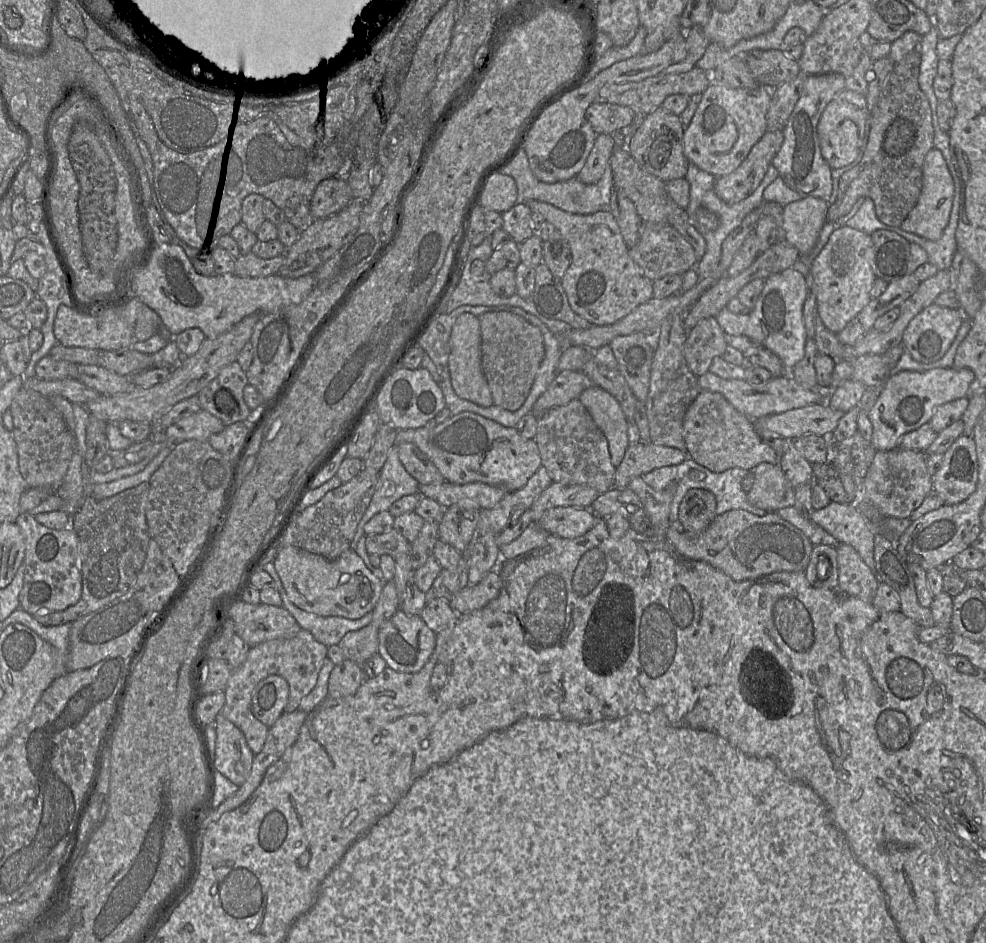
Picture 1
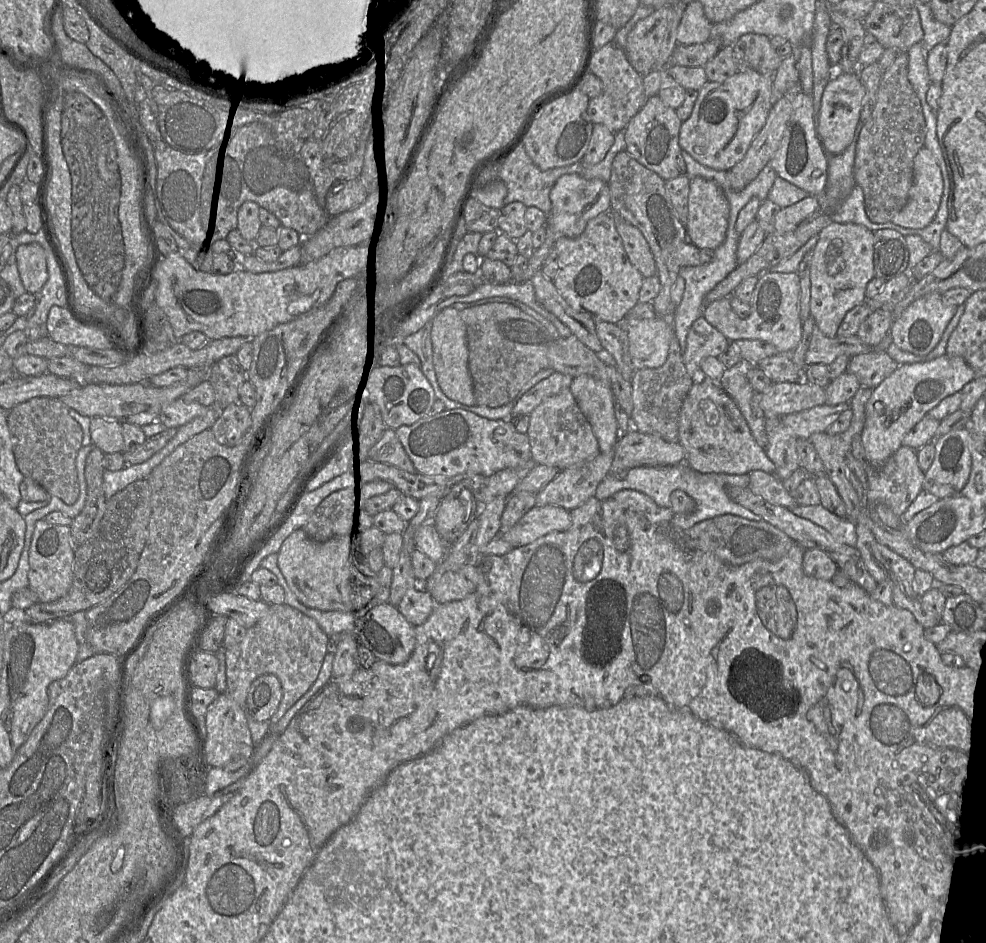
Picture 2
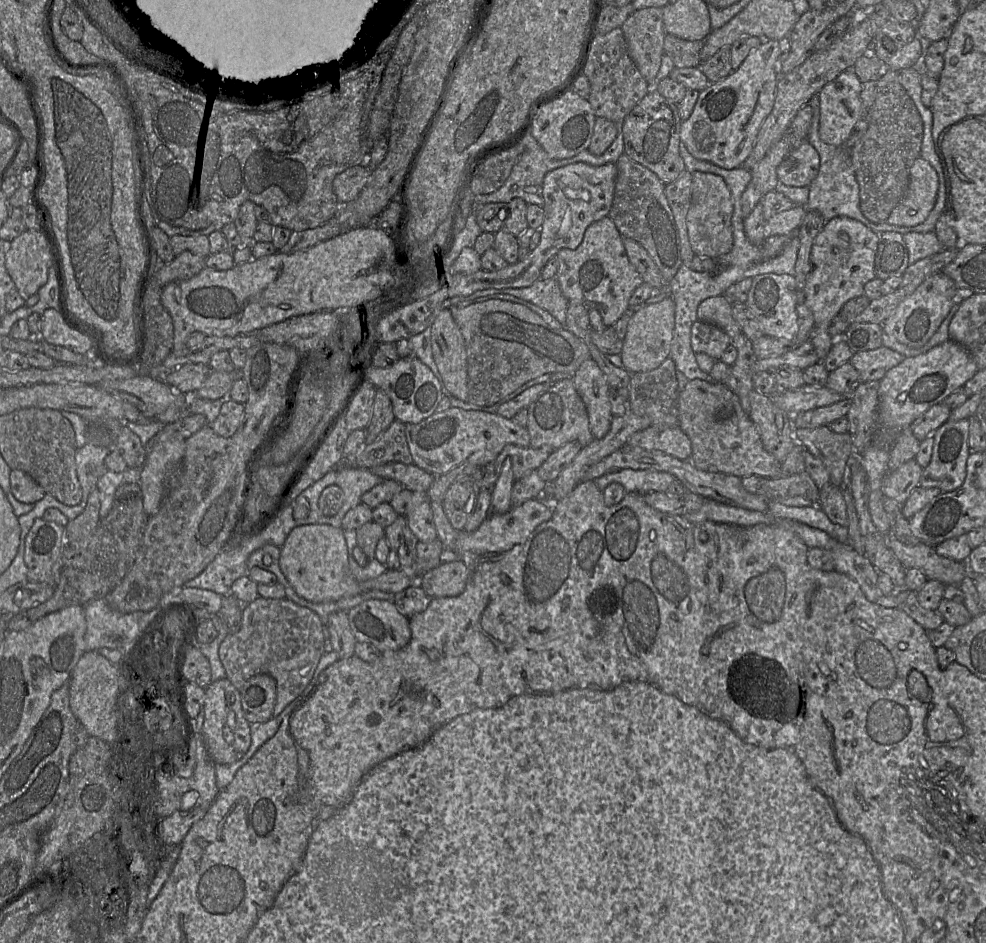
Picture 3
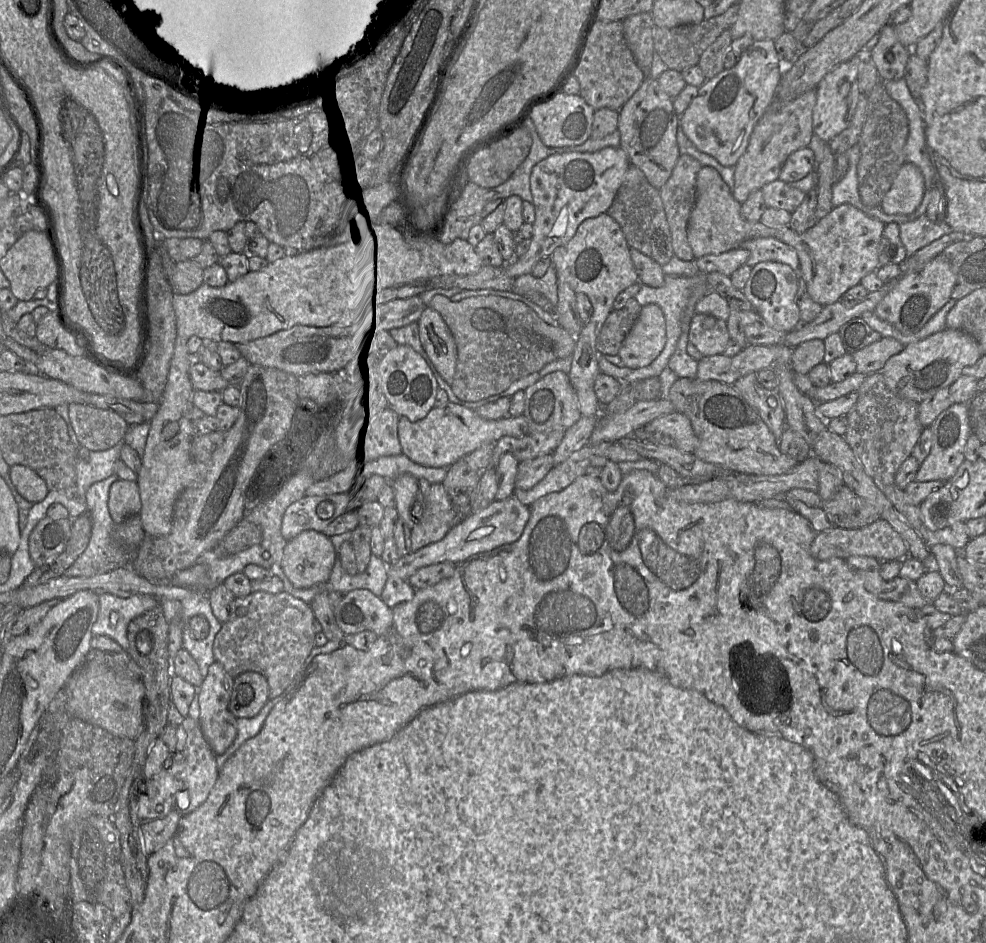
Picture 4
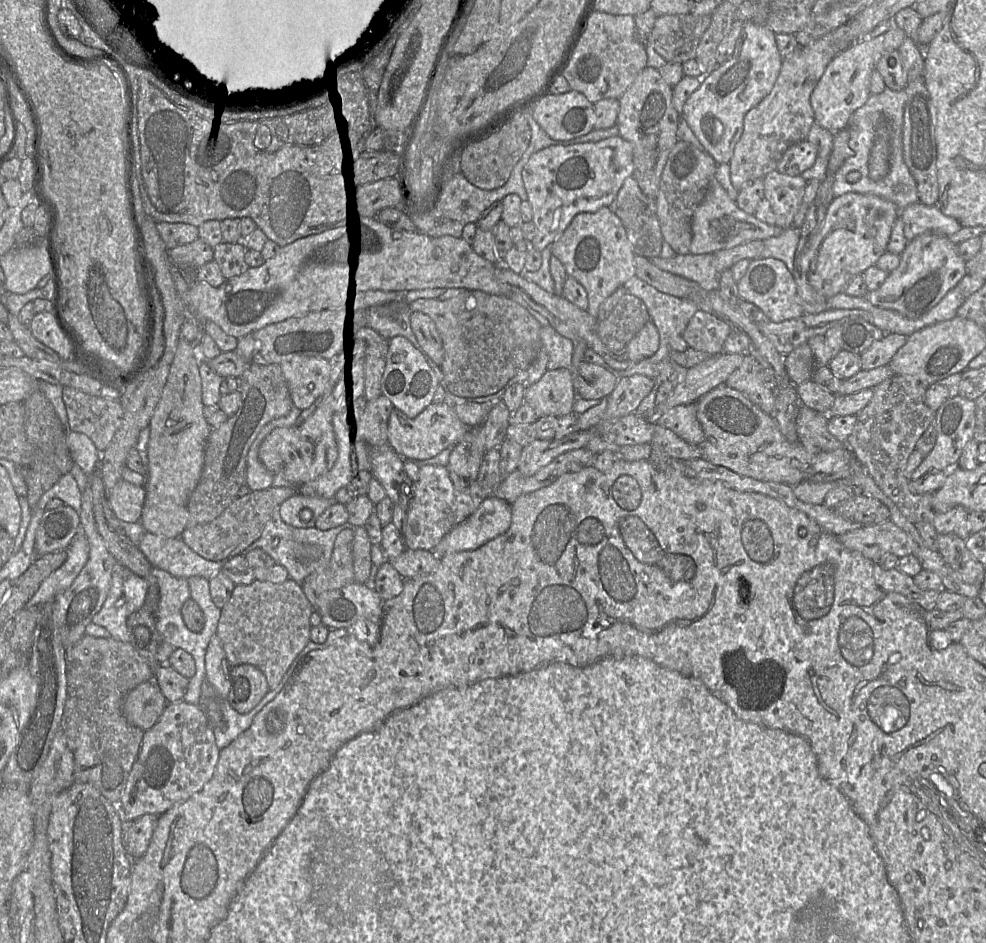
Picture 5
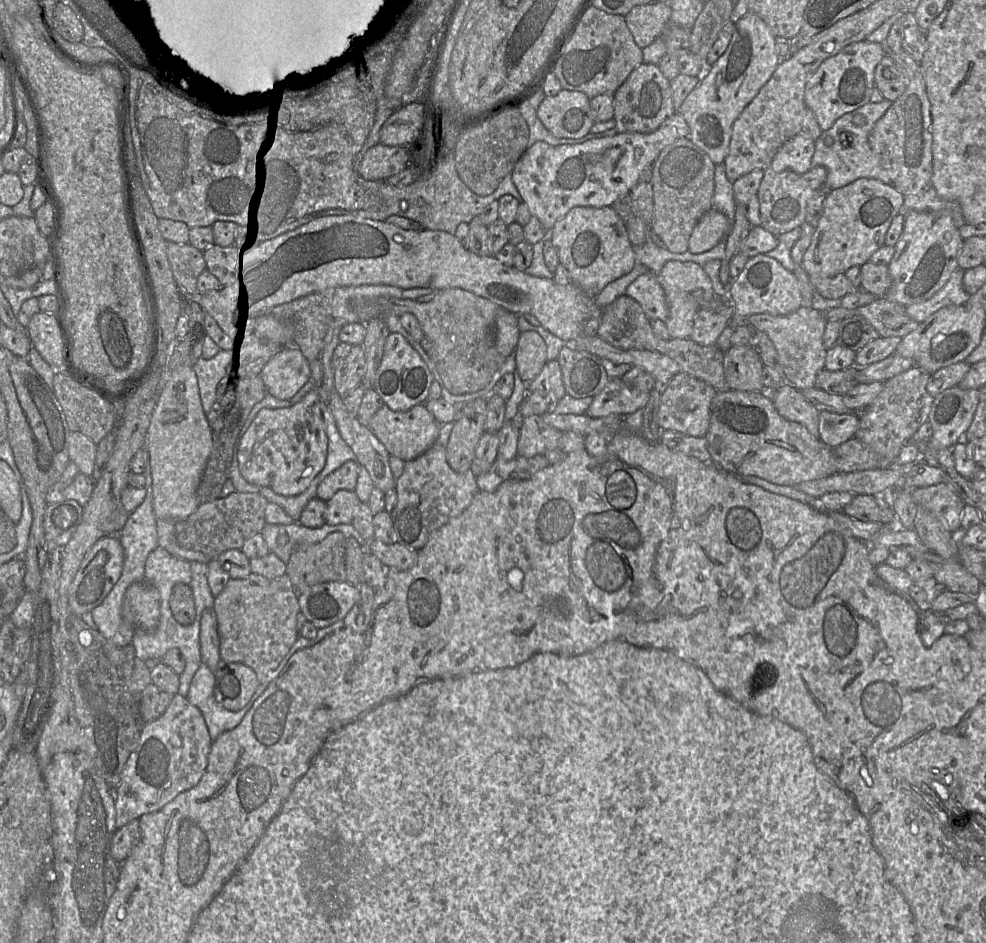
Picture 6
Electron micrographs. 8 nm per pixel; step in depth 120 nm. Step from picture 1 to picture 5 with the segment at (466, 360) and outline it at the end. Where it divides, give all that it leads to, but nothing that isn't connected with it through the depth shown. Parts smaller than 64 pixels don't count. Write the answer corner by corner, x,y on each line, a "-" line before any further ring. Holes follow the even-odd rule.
412,312
410,325
422,349
440,366
444,359
444,349
434,321
422,312

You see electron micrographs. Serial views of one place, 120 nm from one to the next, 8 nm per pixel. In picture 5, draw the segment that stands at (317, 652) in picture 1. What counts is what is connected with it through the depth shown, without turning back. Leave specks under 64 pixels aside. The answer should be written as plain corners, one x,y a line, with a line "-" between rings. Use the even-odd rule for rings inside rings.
290,578
281,584
254,580
250,585
236,585
230,599
221,609
216,632
229,666
253,665
264,673
269,689
276,688
296,657
310,641
310,615
313,612
314,608
306,598
301,585

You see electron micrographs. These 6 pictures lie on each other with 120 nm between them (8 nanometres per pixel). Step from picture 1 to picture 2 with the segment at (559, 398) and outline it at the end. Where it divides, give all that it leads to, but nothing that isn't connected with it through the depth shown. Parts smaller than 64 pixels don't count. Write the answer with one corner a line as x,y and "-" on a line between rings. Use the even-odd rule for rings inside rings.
559,372
553,373
522,395
512,410
512,416
530,415
546,398
570,388
573,378

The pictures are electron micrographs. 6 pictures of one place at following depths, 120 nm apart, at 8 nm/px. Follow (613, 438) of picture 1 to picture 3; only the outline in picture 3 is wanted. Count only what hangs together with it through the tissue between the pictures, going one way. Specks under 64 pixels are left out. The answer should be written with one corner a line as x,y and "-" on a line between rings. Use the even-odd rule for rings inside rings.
589,358
573,373
571,380
586,408
593,440
602,439
608,433
613,418
605,375

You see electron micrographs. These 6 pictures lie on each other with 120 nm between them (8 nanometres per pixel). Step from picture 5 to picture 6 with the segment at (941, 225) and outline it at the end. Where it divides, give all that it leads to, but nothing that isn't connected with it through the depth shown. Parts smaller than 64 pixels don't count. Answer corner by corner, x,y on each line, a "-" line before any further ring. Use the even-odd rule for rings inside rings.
933,186
923,194
904,197
904,204
899,213
904,216
907,212
912,210
949,211
959,229
966,224
961,206
955,201
941,198

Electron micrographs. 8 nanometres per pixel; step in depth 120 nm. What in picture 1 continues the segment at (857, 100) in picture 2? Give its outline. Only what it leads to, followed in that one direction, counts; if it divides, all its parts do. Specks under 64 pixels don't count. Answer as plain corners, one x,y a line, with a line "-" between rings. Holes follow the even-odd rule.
847,88
827,104
819,120
817,131
822,156
831,169
847,166
858,157
868,118
866,95

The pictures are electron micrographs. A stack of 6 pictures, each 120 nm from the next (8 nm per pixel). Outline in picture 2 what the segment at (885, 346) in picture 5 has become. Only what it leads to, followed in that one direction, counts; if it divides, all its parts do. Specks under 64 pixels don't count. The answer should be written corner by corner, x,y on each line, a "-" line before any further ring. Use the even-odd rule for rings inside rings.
873,350
851,357
847,371
857,377
861,386
874,389
898,366
899,364
886,351

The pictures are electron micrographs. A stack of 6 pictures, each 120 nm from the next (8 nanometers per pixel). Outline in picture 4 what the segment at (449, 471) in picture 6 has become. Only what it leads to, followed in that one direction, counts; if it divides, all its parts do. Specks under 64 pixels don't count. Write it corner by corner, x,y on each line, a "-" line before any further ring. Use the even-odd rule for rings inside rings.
430,484
429,493
424,497
423,516
411,528
411,550
440,541
458,521
459,515
443,484

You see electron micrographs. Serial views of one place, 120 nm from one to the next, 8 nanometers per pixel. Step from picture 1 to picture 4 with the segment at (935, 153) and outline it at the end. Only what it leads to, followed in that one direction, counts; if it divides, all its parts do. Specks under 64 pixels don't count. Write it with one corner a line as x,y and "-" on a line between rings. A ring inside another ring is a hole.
905,162
884,195
881,208
887,214
913,213
920,205
924,193
925,179
921,169
911,162

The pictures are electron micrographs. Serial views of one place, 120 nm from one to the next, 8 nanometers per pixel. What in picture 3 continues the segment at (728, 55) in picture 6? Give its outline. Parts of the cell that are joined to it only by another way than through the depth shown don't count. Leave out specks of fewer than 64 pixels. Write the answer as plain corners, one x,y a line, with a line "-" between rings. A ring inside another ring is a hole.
763,40
762,43
756,49
753,49
750,51
746,59
743,61
743,63
737,70
732,71
732,73
728,75
726,78
724,78
723,80
709,84
705,89
699,92
699,95
693,107
692,113
686,120
683,120
681,122
680,132
679,132
680,141
684,143
687,150
693,157
699,160
713,163
724,169
738,168
743,165
744,161
747,159
747,157
750,155
753,149
755,140
757,138
757,135
762,123
771,113
774,106
777,83
780,76
779,70
778,70
779,55
780,55
780,47
779,47
778,40

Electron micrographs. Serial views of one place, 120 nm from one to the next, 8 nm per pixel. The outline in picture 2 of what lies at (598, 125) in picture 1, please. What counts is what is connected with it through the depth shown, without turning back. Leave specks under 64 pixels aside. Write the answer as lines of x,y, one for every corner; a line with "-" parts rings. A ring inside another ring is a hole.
613,41
595,49
589,71
602,82
602,92
589,100
587,114
593,124
603,124
612,132
624,130
628,122
644,106
648,97
641,76
630,64
623,48

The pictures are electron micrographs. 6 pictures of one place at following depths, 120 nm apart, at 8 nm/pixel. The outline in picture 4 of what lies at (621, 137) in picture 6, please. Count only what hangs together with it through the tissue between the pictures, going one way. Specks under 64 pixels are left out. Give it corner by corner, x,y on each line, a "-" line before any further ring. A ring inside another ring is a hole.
605,147
593,153
553,154
537,163
530,176
530,190
535,207
531,245
524,256
506,262
507,275
516,279
532,274
536,263
551,257
556,248
567,244
585,219
607,213
630,165
621,147

